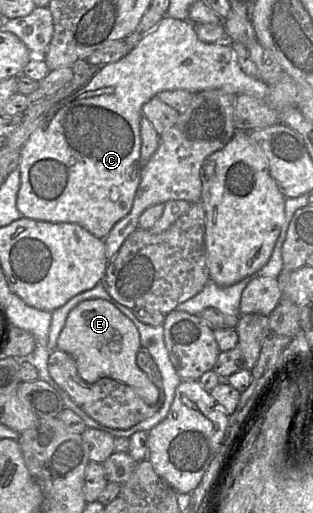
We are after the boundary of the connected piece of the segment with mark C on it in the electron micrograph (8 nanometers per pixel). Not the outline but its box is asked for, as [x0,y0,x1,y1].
[16,16,269,240]

